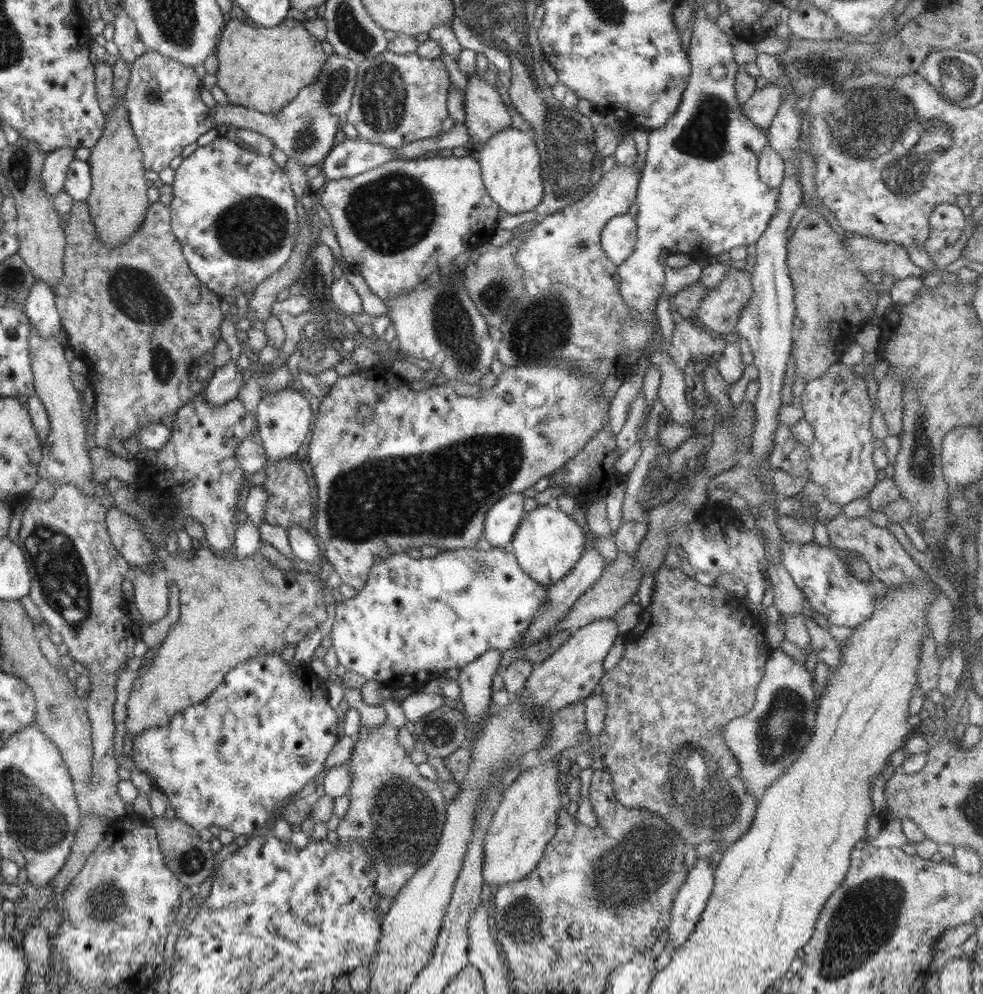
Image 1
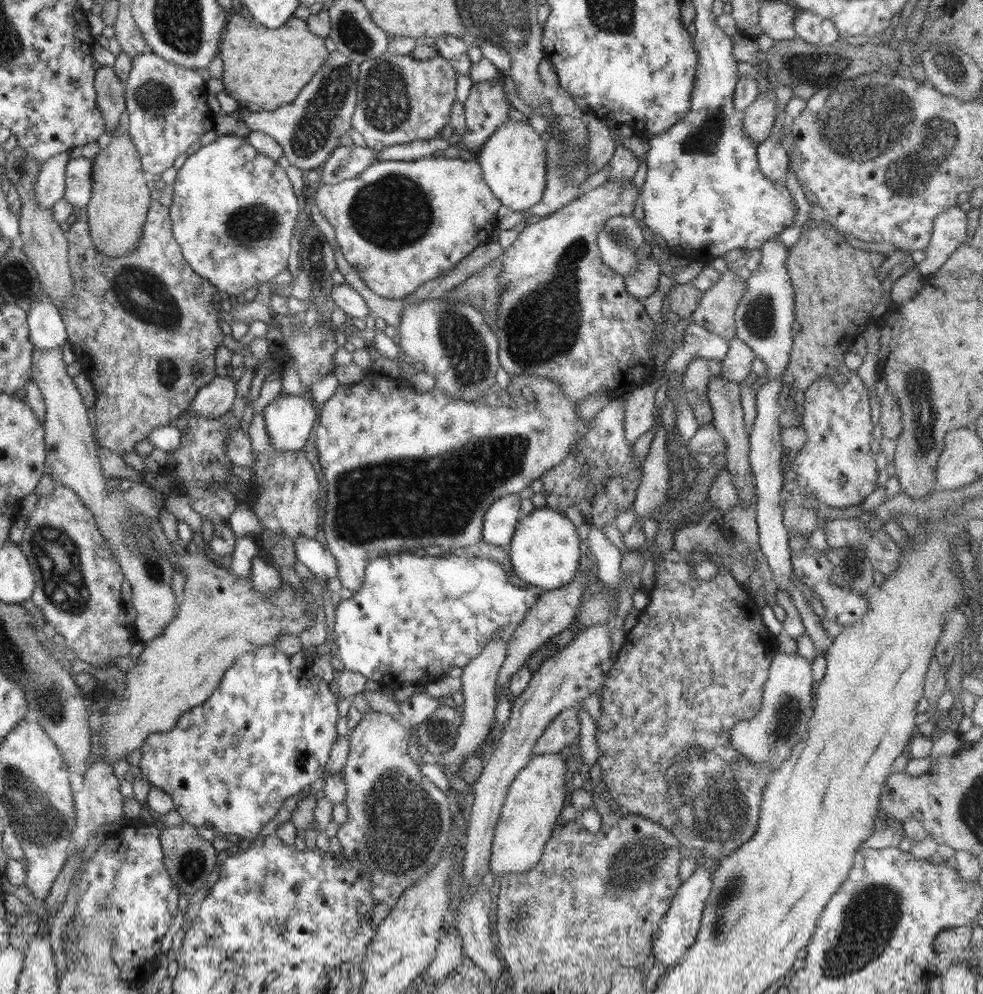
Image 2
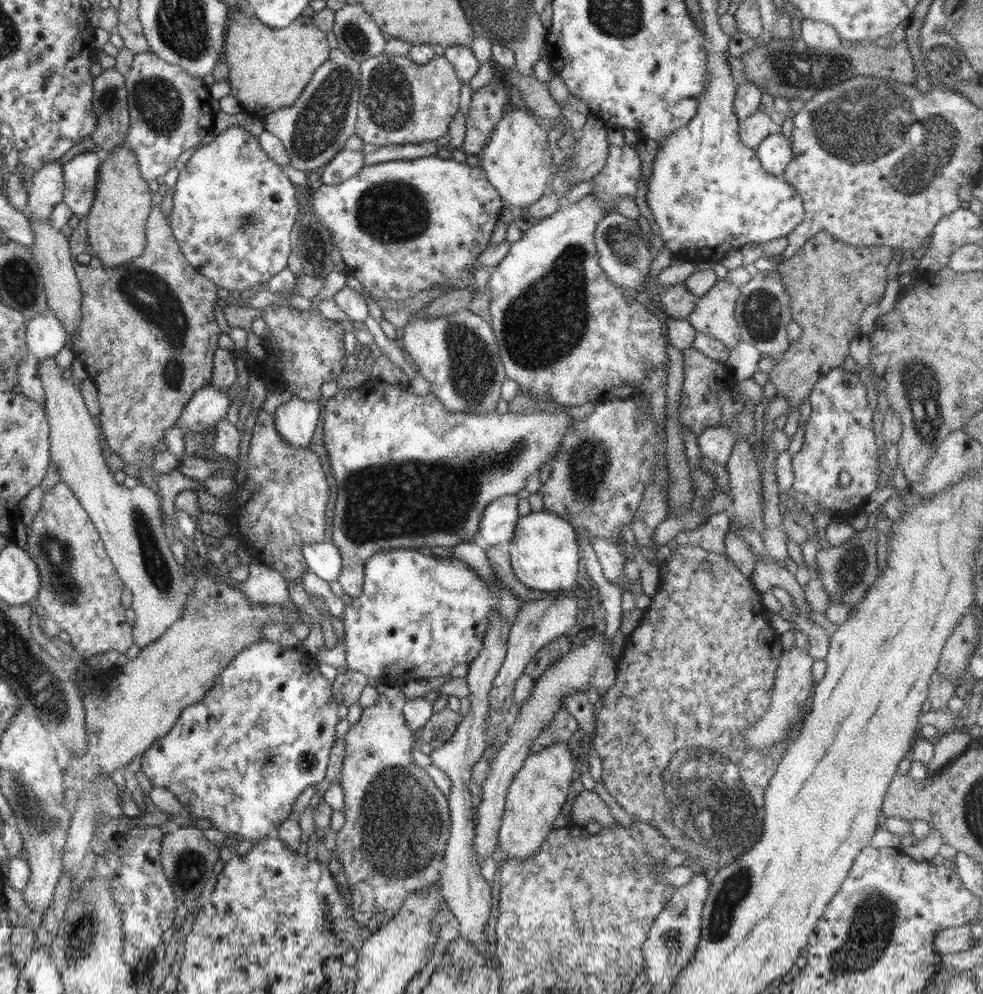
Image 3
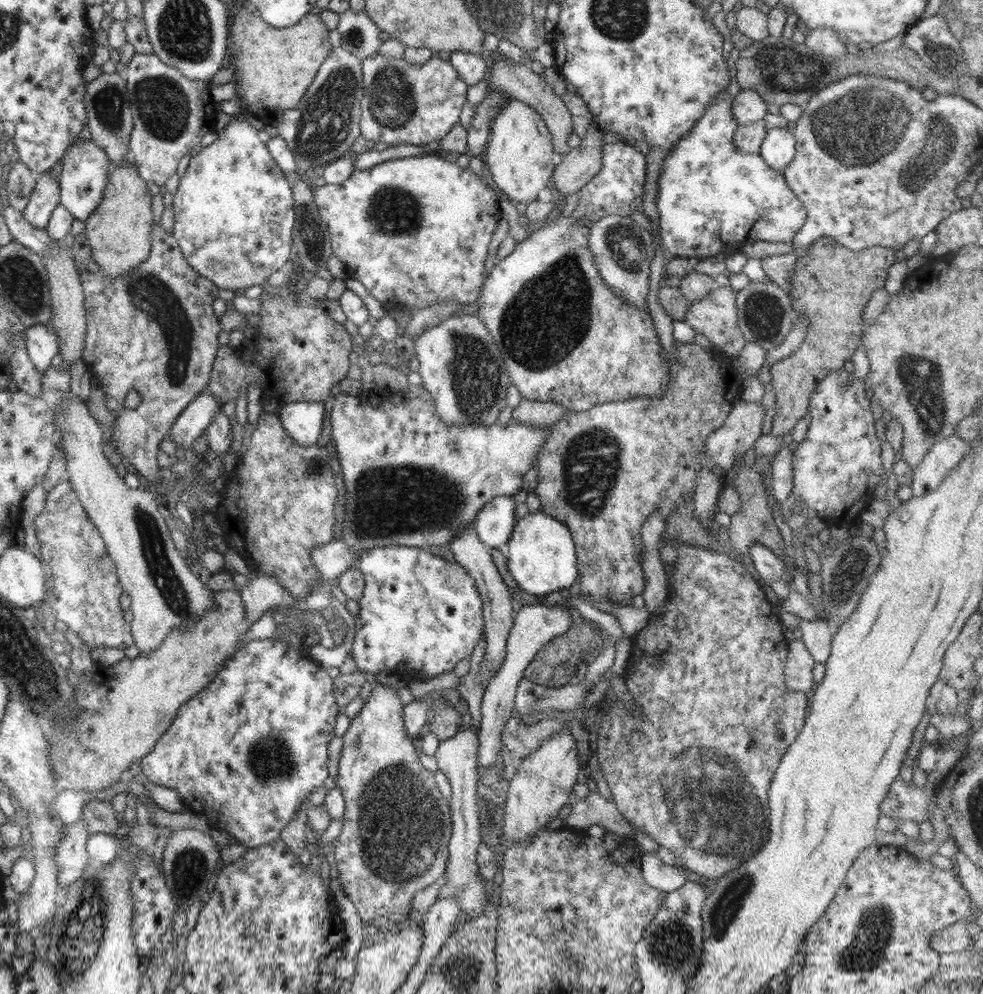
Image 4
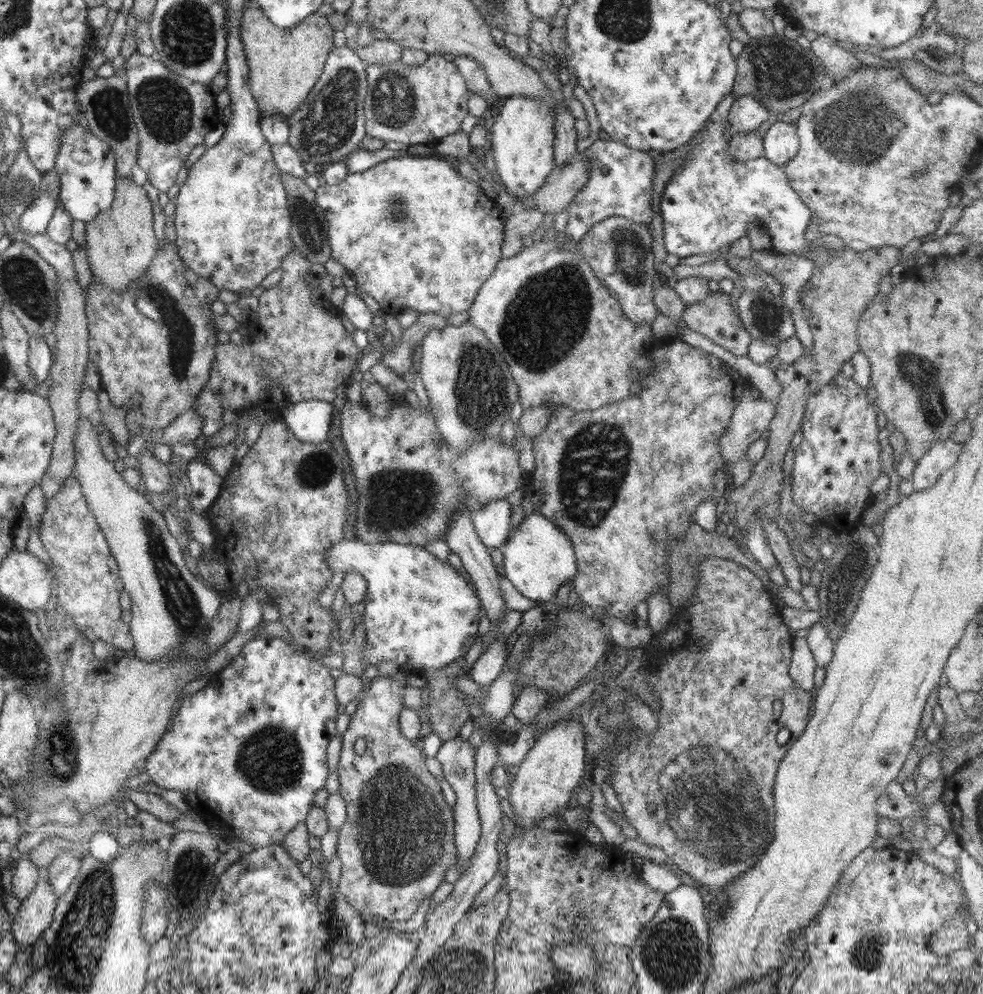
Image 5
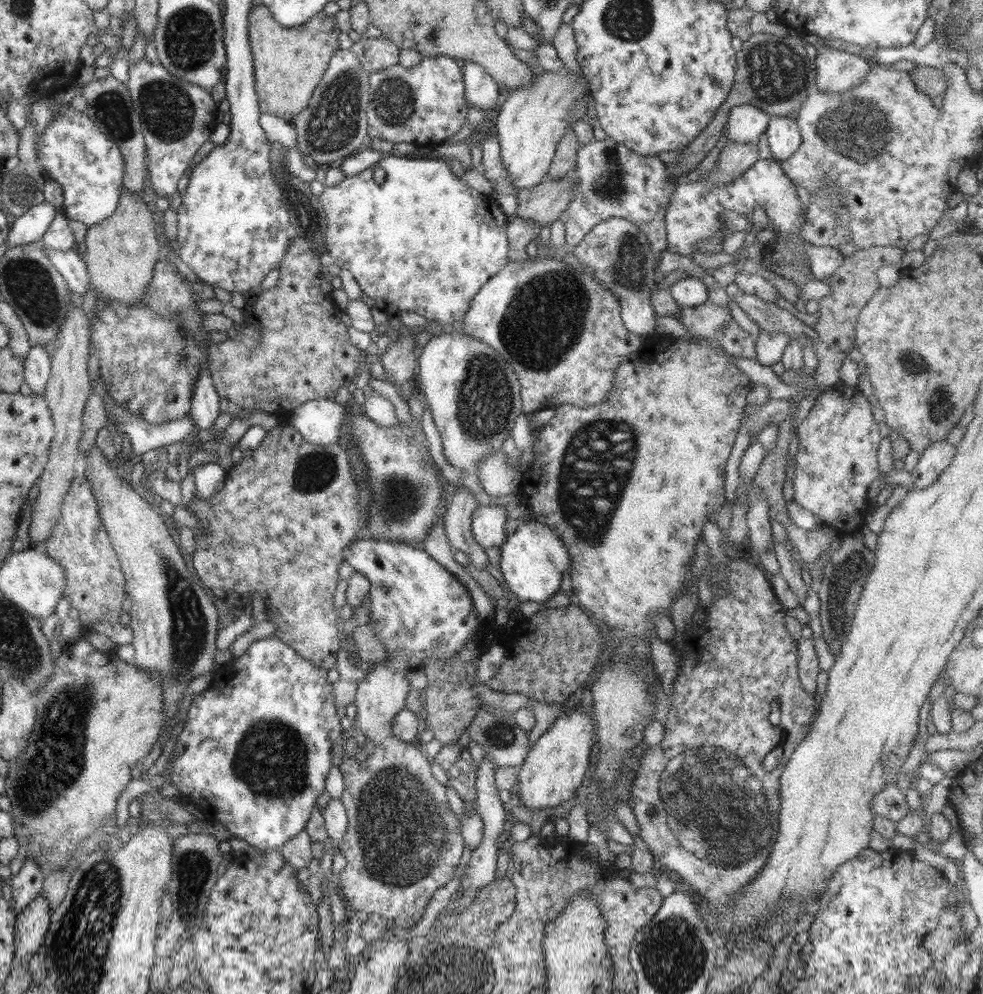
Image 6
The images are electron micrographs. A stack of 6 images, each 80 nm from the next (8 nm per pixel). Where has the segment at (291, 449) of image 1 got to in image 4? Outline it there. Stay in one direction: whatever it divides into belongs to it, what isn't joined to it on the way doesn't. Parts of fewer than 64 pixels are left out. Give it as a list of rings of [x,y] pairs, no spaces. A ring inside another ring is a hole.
[[[320,402],[286,403],[280,410],[280,421],[286,433],[298,445],[317,445],[323,429],[326,406]]]

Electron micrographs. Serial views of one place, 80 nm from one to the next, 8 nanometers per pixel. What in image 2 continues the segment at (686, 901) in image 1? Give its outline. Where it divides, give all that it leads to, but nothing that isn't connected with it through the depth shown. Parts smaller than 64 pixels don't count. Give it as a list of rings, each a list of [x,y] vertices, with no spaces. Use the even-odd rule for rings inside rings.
[[[698,863],[692,876],[681,884],[677,894],[672,898],[670,909],[662,919],[660,932],[656,941],[652,943],[651,949],[651,953],[656,958],[655,964],[662,964],[664,967],[662,970],[667,971],[670,967],[674,967],[682,959],[682,956],[688,952],[688,948],[696,942],[705,903],[712,889],[711,876],[708,864]]]

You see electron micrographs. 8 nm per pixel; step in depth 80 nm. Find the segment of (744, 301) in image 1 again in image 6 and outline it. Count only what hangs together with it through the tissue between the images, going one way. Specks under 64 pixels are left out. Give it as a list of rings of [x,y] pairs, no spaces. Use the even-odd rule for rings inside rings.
[[[706,300],[693,307],[681,308],[678,318],[693,338],[713,338],[725,352],[757,361],[755,342],[758,336],[739,327],[726,308]]]

